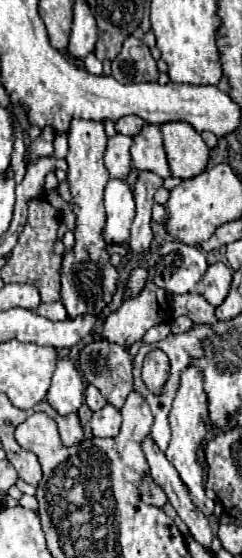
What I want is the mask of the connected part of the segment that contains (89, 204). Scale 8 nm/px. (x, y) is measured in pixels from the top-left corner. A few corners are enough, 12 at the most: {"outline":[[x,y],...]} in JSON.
{"outline":[[72,120],[76,242],[60,280],[68,318],[100,316],[120,272],[102,236],[104,124]]}

